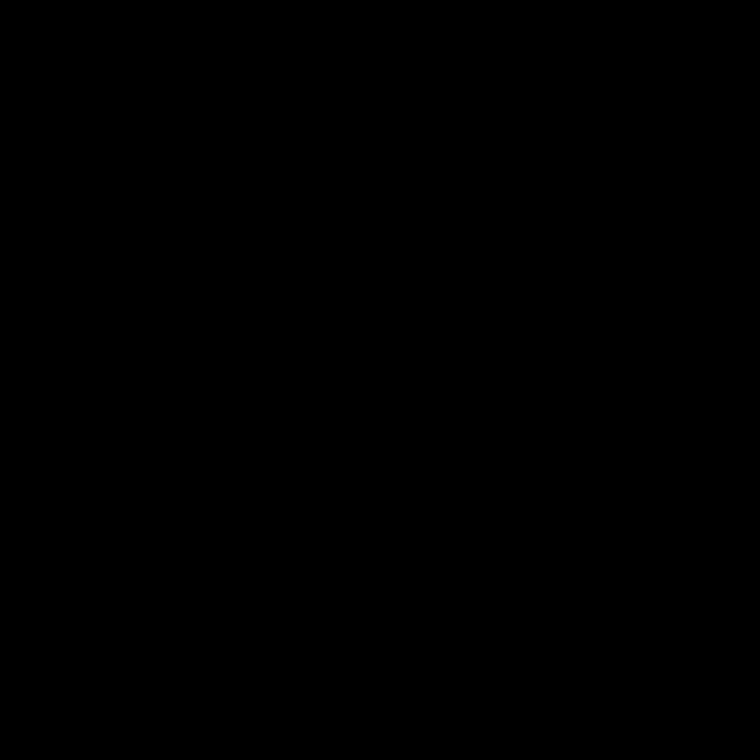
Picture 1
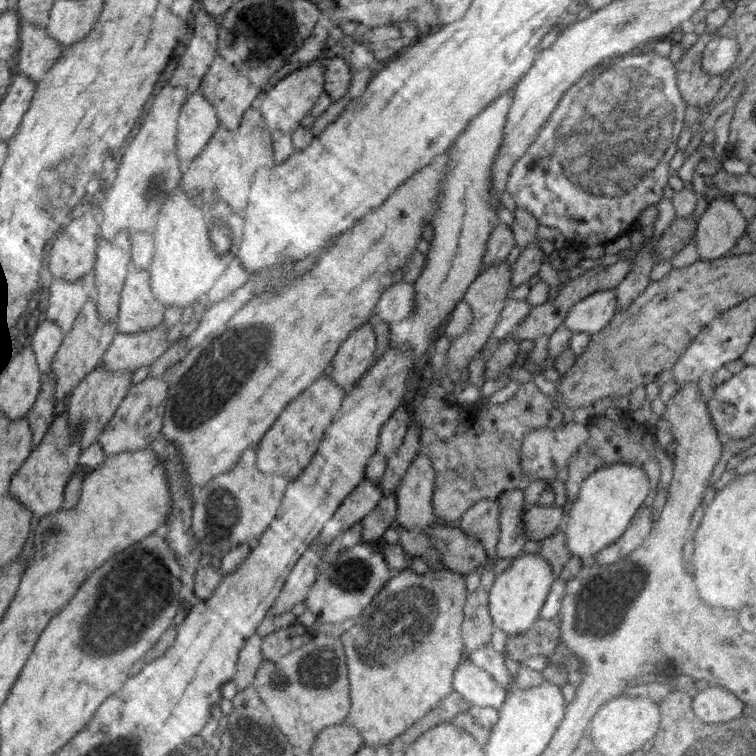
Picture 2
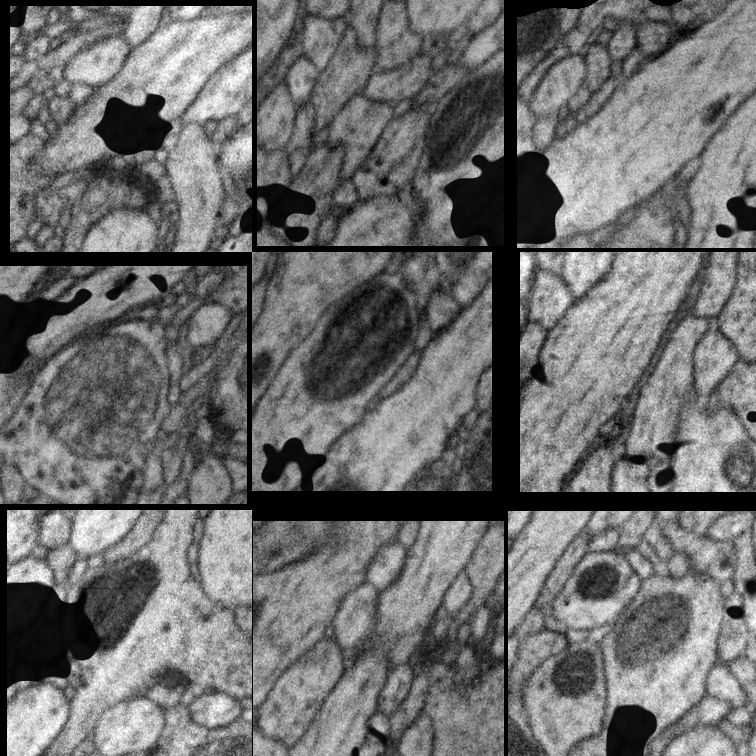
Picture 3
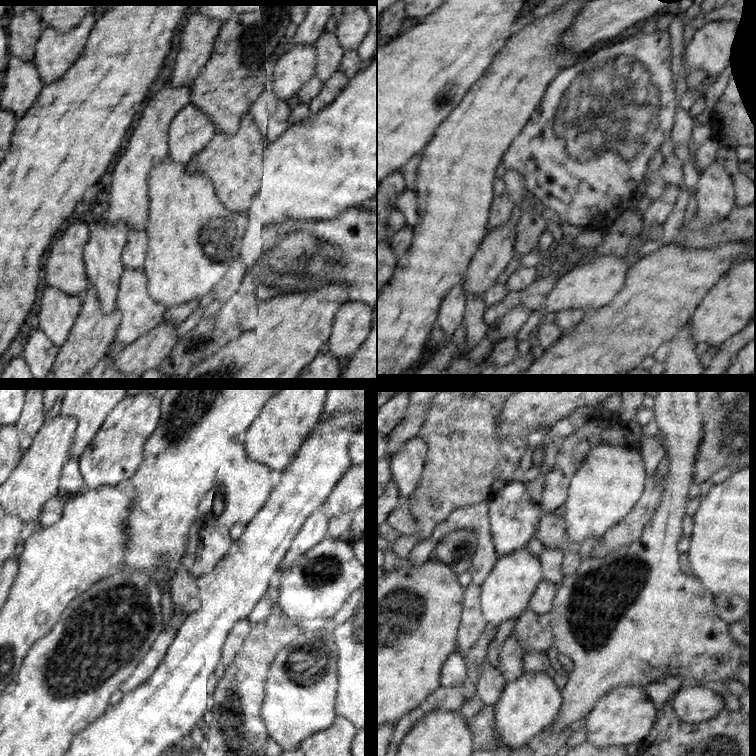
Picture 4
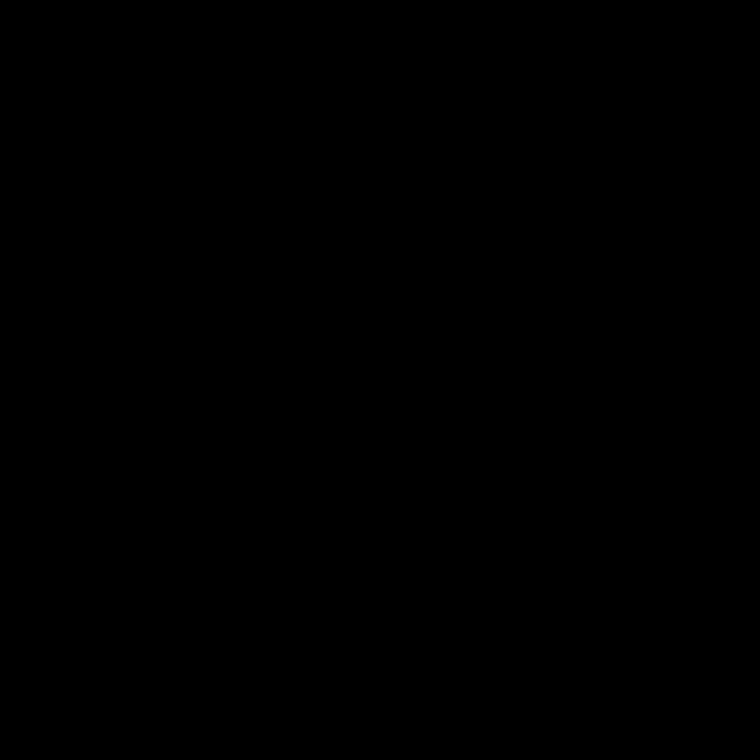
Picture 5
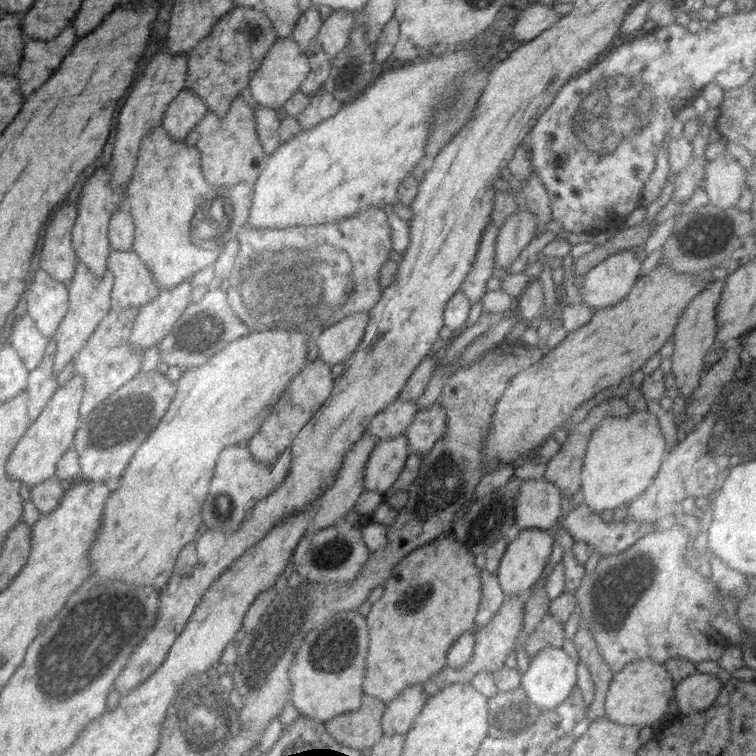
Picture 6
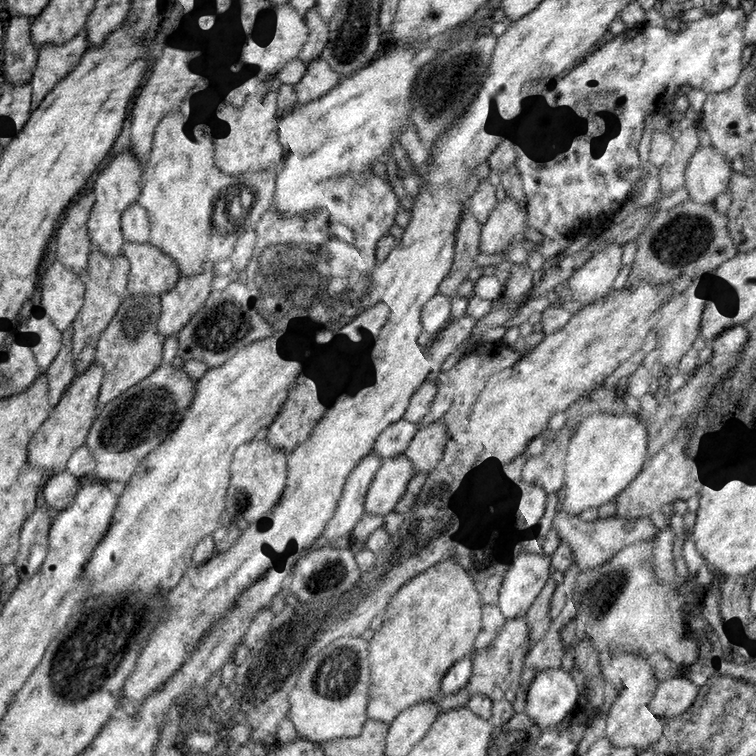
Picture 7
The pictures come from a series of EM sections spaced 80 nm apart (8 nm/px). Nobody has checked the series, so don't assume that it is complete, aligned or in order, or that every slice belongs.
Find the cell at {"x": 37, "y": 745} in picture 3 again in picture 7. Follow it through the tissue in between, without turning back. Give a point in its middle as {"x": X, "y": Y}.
{"x": 554, "y": 694}

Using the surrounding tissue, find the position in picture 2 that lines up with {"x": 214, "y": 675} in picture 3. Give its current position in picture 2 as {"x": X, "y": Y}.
{"x": 711, "y": 670}

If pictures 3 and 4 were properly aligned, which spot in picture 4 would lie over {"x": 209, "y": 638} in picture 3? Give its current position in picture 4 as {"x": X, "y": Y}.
{"x": 699, "y": 632}

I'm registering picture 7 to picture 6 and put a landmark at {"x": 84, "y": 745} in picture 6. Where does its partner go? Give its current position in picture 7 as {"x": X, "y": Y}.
{"x": 102, "y": 743}

